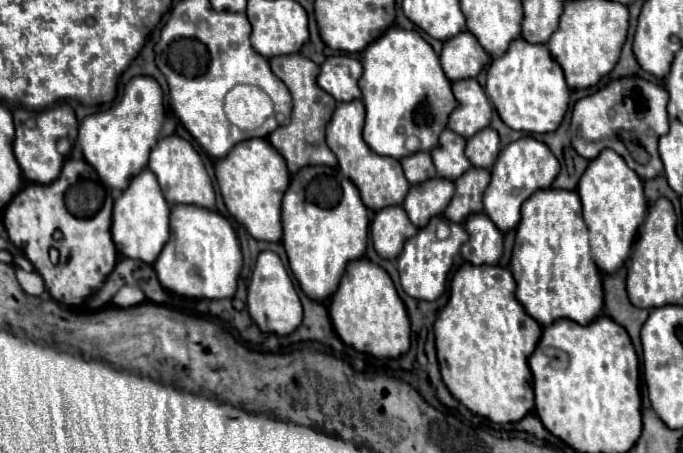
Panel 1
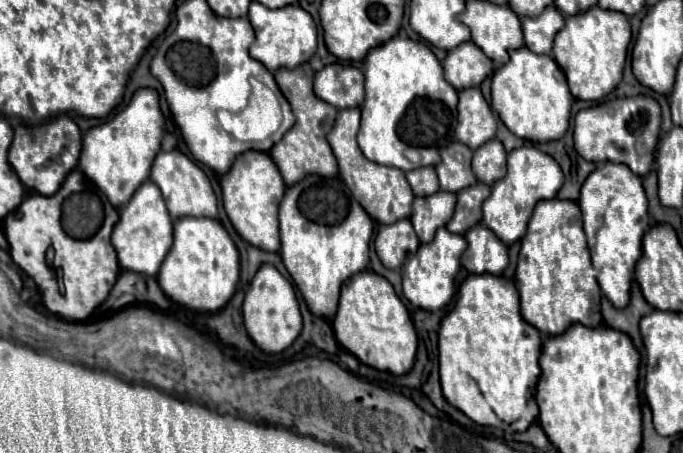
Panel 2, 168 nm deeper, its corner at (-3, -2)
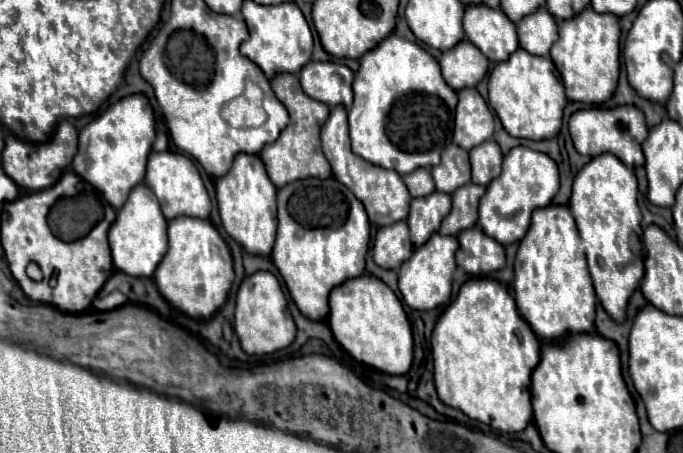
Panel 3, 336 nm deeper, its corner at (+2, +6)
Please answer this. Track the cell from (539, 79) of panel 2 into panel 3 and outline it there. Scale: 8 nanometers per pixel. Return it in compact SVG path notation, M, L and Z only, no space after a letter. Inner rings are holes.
M517 48L507 60L499 62L491 70L491 74L489 74L489 104L493 106L503 128L511 136L529 138L529 140L545 140L545 138L553 138L559 132L561 120L563 120L563 108L567 104L567 96L565 96L563 80L559 76L559 72L555 70L555 64L551 62L549 56L535 56L523 48Z

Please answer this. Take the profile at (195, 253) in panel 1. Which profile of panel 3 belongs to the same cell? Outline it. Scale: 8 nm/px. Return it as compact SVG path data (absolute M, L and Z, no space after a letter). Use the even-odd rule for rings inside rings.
M177 216L169 220L169 250L155 270L155 284L163 298L191 318L211 318L227 300L233 284L233 258L217 232L203 218Z

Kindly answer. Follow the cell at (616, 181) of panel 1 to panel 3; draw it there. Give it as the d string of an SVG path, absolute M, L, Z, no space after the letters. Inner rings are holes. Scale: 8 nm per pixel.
M601 154L587 162L573 182L569 208L575 216L579 236L585 244L589 272L597 298L617 322L625 318L627 300L643 278L645 248L641 240L641 210L637 204L637 178L613 154Z

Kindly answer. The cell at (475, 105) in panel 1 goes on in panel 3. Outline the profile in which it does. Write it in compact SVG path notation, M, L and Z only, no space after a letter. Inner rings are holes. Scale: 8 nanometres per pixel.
M475 88L459 90L459 104L455 112L455 132L453 142L471 150L479 142L493 136L493 114L489 112L485 100Z

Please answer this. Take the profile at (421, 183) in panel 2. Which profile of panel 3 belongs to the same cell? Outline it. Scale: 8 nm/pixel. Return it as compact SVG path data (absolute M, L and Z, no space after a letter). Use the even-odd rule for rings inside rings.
M417 168L417 170L409 172L409 174L405 174L403 180L405 180L405 184L407 184L413 198L427 196L427 194L431 194L435 190L435 182L431 178L429 168Z

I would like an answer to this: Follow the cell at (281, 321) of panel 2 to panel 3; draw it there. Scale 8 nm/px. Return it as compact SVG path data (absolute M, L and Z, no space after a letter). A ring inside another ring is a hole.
M259 270L241 282L235 308L235 332L241 340L241 348L247 354L271 354L287 348L293 342L295 322L287 308L287 298L281 290L281 284L271 272Z

